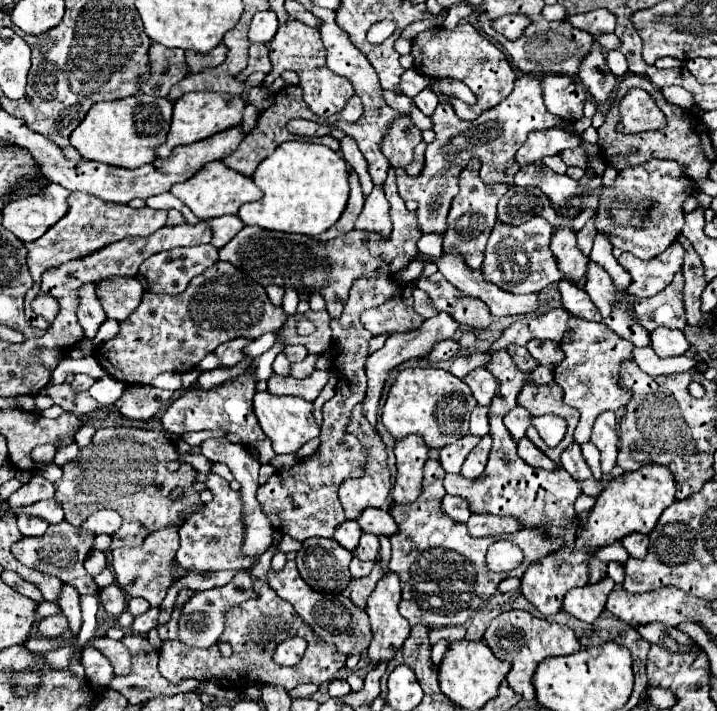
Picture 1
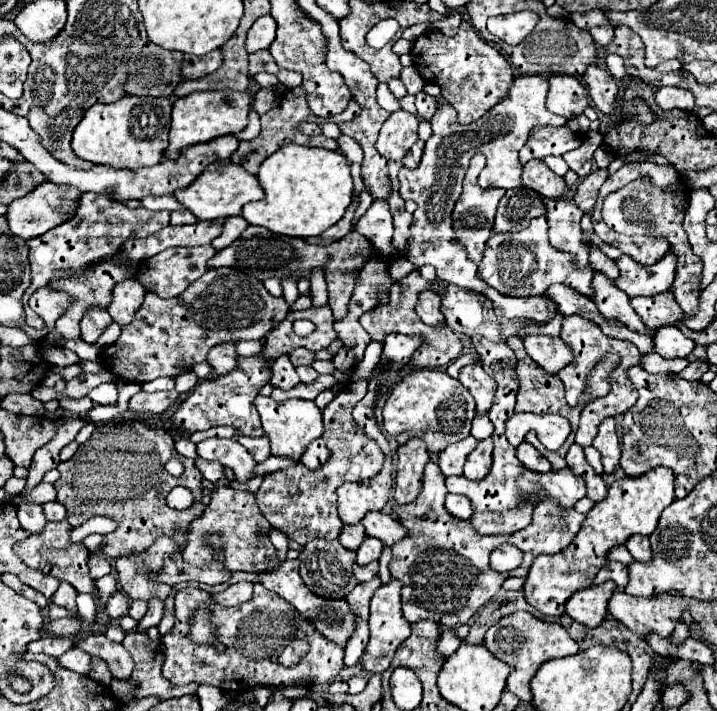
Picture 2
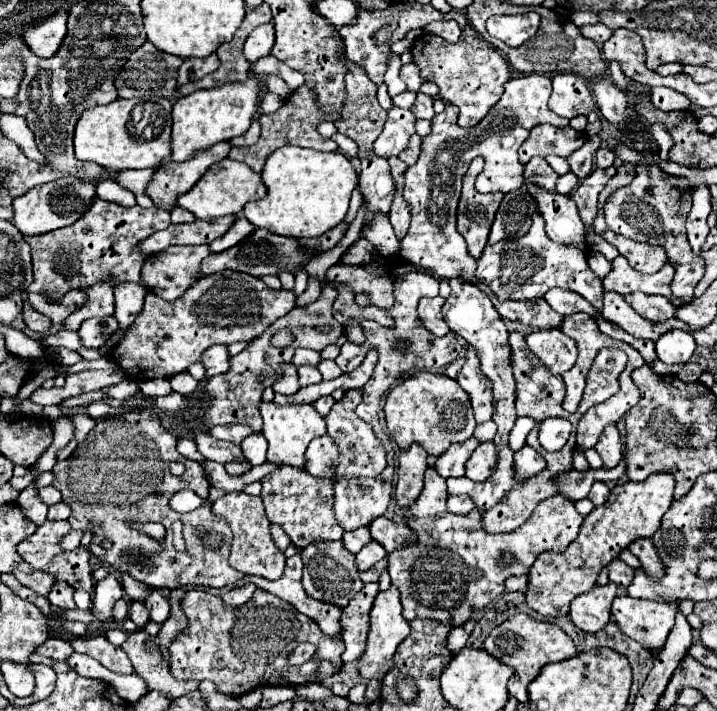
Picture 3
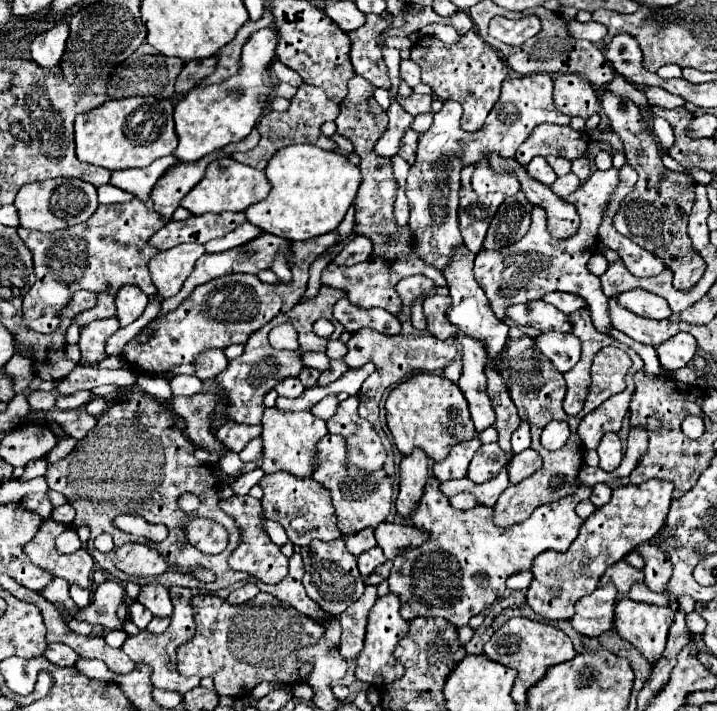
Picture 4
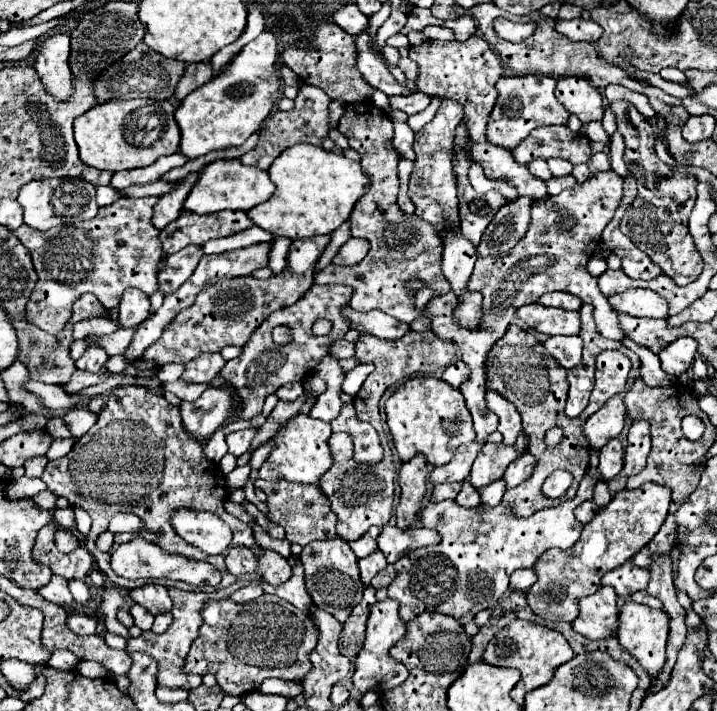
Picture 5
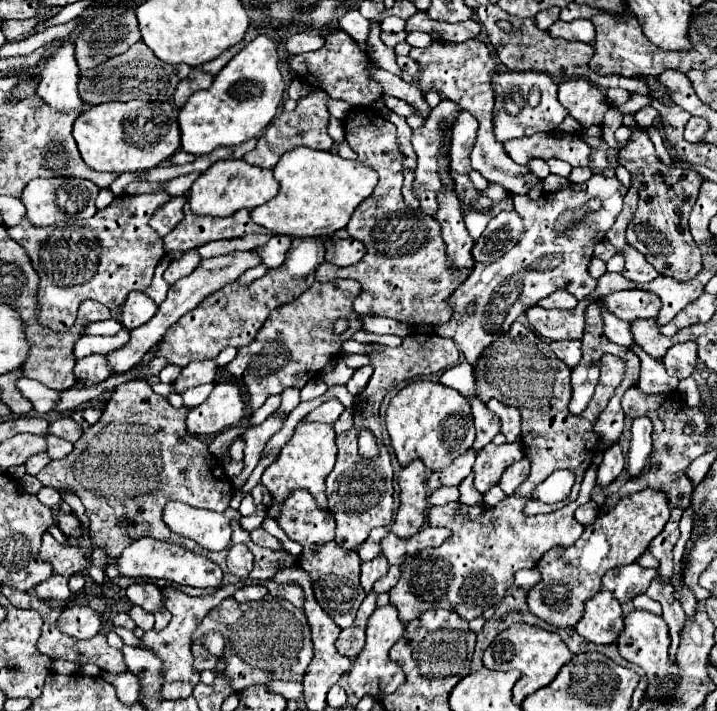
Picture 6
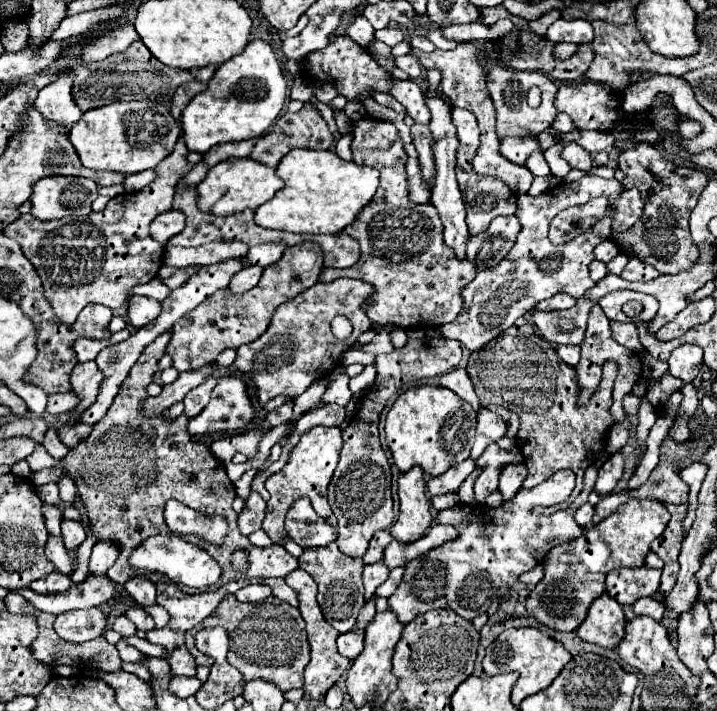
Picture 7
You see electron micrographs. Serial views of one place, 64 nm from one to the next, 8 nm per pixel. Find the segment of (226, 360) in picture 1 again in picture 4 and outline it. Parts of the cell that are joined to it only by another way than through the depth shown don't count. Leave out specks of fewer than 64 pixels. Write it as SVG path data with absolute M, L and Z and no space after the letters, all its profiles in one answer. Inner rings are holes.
M206 350L194 360L194 366L200 380L212 380L228 366L228 360L224 356L224 350Z

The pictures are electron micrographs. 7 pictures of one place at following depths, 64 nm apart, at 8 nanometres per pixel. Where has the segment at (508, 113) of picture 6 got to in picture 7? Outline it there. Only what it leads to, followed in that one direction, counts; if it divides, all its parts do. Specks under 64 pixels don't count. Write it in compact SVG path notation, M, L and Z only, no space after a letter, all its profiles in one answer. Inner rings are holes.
M494 66L494 68L488 70L486 88L488 88L490 98L494 102L494 108L496 108L498 138L506 138L506 136L538 136L542 130L552 126L554 116L556 116L554 96L558 92L558 88L542 72L518 72L518 70L510 70L506 66ZM532 86L538 86L542 92L542 101L538 108L530 108L526 104L526 94L528 94L528 90Z

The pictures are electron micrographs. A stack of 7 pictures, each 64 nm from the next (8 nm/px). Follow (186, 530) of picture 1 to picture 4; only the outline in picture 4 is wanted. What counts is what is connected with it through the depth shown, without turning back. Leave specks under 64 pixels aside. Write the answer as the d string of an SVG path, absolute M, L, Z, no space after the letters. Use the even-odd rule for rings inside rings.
M232 496L232 498L228 498L228 500L220 500L220 508L222 508L228 516L232 516L232 518L236 520L238 528L240 528L242 534L244 534L244 542L230 554L228 566L230 566L232 570L246 572L246 574L250 574L250 576L254 576L254 578L258 578L258 580L262 580L262 582L266 582L266 584L276 584L276 582L280 582L280 580L286 576L286 572L288 572L288 558L280 552L280 548L278 548L276 544L270 542L268 534L266 534L264 528L262 528L262 518L260 518L260 516L262 516L262 504L260 504L260 500L256 500L256 498L252 498L252 496Z

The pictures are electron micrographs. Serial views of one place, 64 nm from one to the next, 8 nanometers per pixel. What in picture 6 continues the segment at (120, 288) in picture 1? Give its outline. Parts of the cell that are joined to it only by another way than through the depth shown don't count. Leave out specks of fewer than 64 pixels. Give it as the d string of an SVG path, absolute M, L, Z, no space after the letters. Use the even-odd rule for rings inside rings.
M130 292L128 300L124 304L122 324L124 324L126 330L134 330L134 328L146 324L156 314L156 310L158 310L158 306L146 294Z

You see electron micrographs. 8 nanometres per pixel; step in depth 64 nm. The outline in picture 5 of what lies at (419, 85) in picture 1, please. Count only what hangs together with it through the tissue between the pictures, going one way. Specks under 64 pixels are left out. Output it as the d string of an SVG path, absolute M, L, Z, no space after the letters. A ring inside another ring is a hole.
M400 58L398 66L400 66L400 70L406 74L406 78L408 78L408 80L416 82L418 72L416 72L416 62L414 62L414 60L410 60L410 58Z

